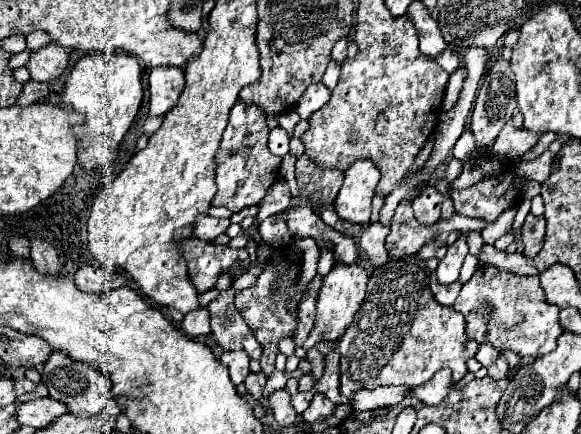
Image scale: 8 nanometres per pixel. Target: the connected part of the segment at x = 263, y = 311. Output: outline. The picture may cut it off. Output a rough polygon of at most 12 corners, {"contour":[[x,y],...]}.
{"contour":[[280,249],[234,299],[264,349],[262,373],[274,373],[278,341],[298,323],[288,301],[302,261]]}

